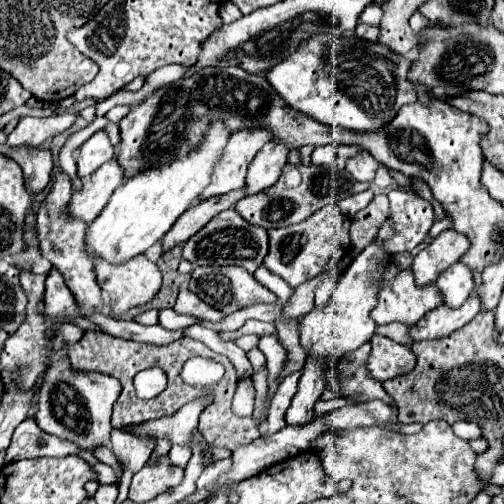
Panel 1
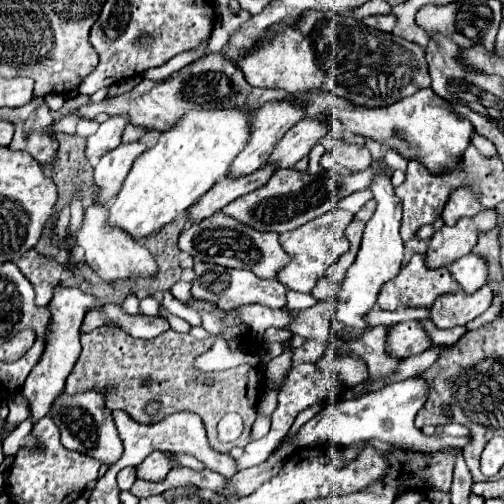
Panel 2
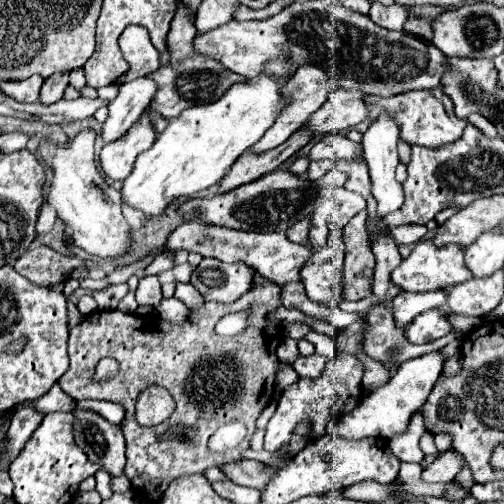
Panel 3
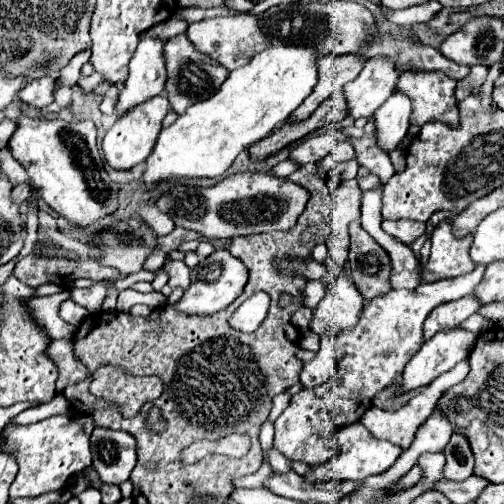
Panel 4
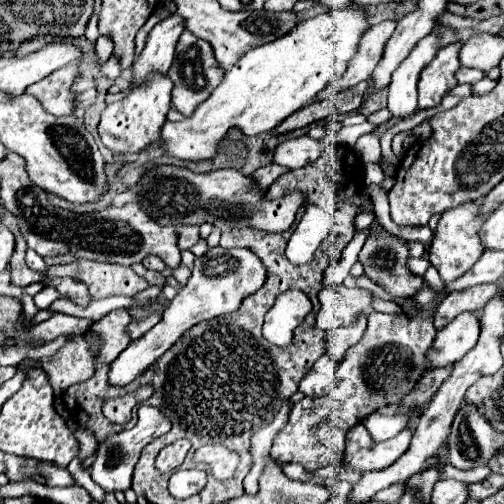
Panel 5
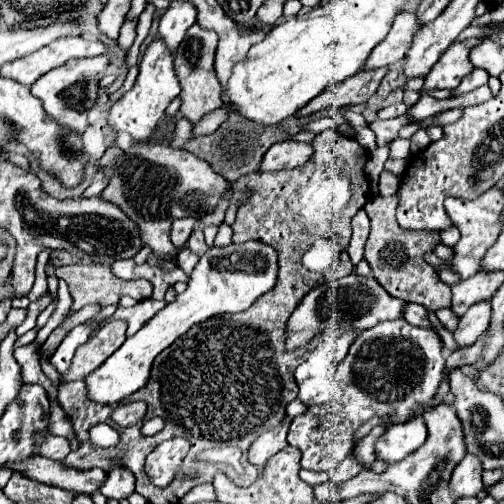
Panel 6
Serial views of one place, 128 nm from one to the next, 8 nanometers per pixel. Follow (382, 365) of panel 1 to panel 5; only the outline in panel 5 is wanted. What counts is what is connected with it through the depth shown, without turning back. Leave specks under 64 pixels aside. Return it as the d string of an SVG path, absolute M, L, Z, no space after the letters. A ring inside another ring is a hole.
M478 284L474 288L466 288L462 292L450 292L434 314L436 330L444 328L450 320L454 320L460 312L478 312L484 304L498 292L498 284Z

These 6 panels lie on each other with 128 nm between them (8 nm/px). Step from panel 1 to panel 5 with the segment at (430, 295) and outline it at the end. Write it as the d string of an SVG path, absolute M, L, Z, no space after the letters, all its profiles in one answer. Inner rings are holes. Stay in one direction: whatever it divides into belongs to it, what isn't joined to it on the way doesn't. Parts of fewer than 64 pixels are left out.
M464 202L452 210L446 210L442 216L440 216L440 222L438 222L438 230L434 234L434 242L430 246L430 254L428 254L428 260L432 262L432 266L438 268L440 276L446 280L446 282L452 282L452 280L458 280L462 274L466 274L474 264L476 260L482 256L484 252L484 246L480 242L480 228L486 220L486 214L480 212L480 204L476 202Z

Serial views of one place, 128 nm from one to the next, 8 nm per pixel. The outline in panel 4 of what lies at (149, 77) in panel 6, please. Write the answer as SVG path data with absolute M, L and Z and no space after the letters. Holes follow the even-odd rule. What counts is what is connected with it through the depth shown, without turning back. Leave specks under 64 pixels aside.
M154 96L152 100L146 100L130 108L122 116L116 116L116 122L110 126L110 130L102 138L102 150L108 164L118 170L128 170L128 168L134 168L138 162L146 160L156 144L156 138L162 130L162 120L166 114L168 114L168 98Z

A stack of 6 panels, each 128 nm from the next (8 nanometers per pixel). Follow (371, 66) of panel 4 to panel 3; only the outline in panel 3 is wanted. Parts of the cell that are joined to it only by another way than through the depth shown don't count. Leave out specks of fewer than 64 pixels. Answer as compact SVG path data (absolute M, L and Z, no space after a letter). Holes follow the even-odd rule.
M336 88L330 92L328 100L316 110L306 126L312 130L314 136L332 134L354 128L358 122L364 122L370 114L366 104L366 94L360 90L344 90Z

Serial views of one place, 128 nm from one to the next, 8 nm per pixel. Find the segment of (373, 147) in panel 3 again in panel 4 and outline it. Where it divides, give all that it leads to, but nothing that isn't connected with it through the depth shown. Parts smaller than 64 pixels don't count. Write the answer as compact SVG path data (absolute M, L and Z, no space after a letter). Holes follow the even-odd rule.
M394 90L390 98L376 110L376 140L384 150L392 152L396 144L406 136L406 130L410 126L410 114L412 100L402 90Z

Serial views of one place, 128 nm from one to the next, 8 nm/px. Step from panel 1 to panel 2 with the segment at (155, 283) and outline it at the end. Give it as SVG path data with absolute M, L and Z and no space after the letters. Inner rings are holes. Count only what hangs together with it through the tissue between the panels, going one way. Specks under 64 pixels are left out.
M92 200L90 204L84 206L84 226L78 230L78 246L84 252L84 260L90 268L98 272L102 280L120 280L120 278L130 278L130 276L150 276L156 274L156 262L152 254L146 250L142 242L136 242L128 232L122 228L116 228L108 222L108 204L98 204Z

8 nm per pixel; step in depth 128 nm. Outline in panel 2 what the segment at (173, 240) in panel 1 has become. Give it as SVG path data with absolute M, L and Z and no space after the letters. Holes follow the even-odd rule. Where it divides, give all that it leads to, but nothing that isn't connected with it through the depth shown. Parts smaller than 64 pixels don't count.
M264 164L262 168L258 168L256 172L248 174L248 176L238 176L238 178L222 178L220 184L212 186L208 194L204 194L192 208L188 218L192 222L204 220L206 216L212 216L214 212L218 212L220 208L224 208L226 204L230 204L232 200L264 186L268 182L268 178L276 172L276 164Z

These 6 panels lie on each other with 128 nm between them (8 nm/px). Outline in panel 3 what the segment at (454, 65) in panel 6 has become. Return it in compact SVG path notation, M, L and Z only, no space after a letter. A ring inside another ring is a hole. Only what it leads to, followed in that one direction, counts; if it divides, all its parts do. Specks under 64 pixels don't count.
M442 86L432 88L432 90L410 90L410 92L400 92L390 98L382 96L370 96L368 104L372 104L372 116L376 118L380 112L390 112L396 116L400 124L400 138L406 140L408 144L420 144L426 148L438 148L440 144L454 142L462 136L466 120L460 120L454 114L454 104L452 100L444 94Z

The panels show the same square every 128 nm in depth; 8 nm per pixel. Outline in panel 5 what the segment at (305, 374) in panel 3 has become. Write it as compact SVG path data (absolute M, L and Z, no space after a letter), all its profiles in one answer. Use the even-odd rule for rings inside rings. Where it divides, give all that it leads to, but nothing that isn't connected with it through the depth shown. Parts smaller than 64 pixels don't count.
M316 362L310 372L300 380L300 392L304 396L326 396L336 382L336 362Z

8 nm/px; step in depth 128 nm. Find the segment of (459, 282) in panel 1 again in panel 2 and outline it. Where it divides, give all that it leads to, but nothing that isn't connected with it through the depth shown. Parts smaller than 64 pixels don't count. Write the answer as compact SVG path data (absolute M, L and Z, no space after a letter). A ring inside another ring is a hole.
M474 252L452 262L450 272L456 282L460 282L464 292L476 292L488 282L488 262Z

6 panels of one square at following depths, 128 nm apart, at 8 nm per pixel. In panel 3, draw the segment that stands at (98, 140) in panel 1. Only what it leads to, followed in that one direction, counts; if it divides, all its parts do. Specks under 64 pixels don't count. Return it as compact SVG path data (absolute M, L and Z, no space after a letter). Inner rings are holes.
M136 78L130 84L122 84L118 96L108 104L108 118L102 126L104 142L120 138L154 100L158 86L152 78Z

